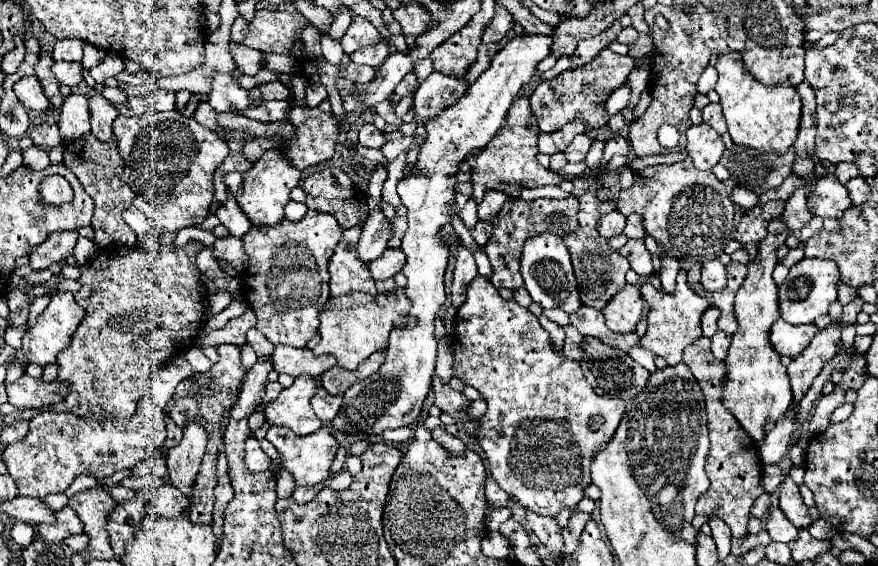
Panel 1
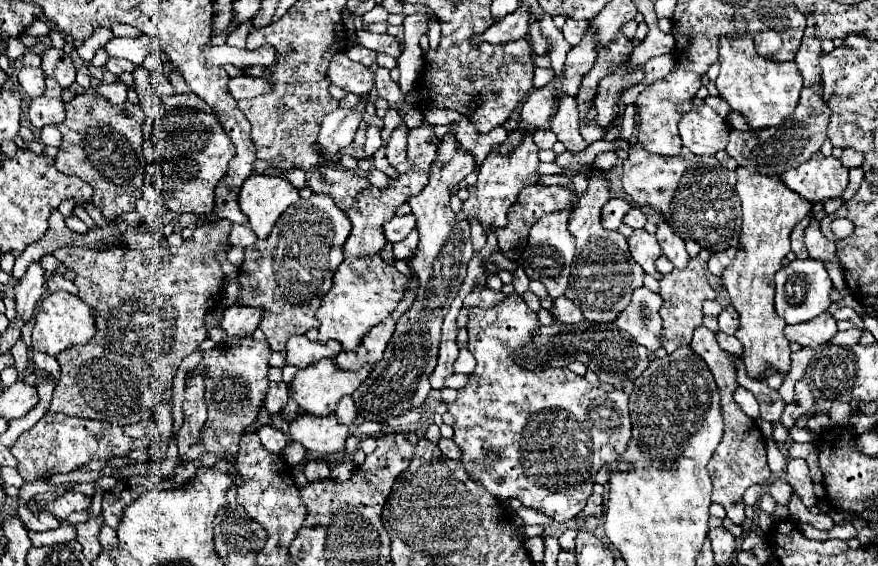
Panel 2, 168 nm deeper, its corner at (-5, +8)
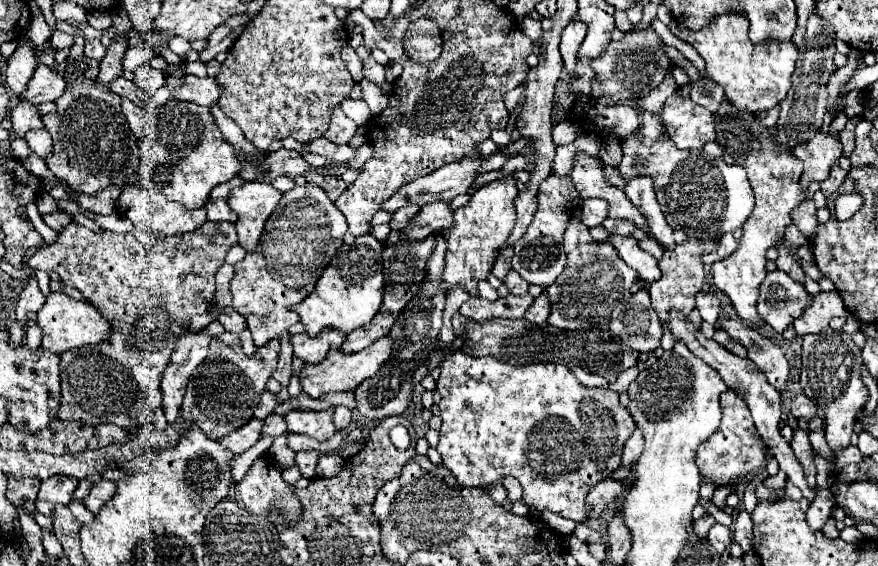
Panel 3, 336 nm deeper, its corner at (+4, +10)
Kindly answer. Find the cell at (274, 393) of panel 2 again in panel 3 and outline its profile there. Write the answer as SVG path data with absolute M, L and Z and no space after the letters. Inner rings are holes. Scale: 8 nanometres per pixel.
M266 390L266 392L262 394L262 400L260 400L260 404L258 404L254 416L260 418L260 420L264 420L266 416L270 416L270 414L274 412L274 408L276 408L276 396Z

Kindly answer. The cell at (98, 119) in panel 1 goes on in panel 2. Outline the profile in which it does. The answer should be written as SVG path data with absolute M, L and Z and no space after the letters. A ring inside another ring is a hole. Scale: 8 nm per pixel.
M117 82L117 84L99 84L95 90L97 90L99 96L109 100L113 106L127 102L127 86L123 82Z

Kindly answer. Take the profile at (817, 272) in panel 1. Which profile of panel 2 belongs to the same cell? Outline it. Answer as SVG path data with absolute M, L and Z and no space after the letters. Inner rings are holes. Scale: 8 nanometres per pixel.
M815 258L793 260L789 266L781 268L775 274L775 284L777 284L775 310L787 324L799 324L799 322L813 320L815 316L827 312L827 308L831 306L833 284L831 284L831 278L821 260L815 260Z

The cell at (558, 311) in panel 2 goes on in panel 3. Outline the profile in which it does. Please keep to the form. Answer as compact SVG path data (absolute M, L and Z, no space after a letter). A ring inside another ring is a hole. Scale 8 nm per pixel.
M540 294L538 298L534 298L532 306L524 314L524 318L532 324L542 324L542 322L546 322L548 316L550 316L550 300L546 294Z

